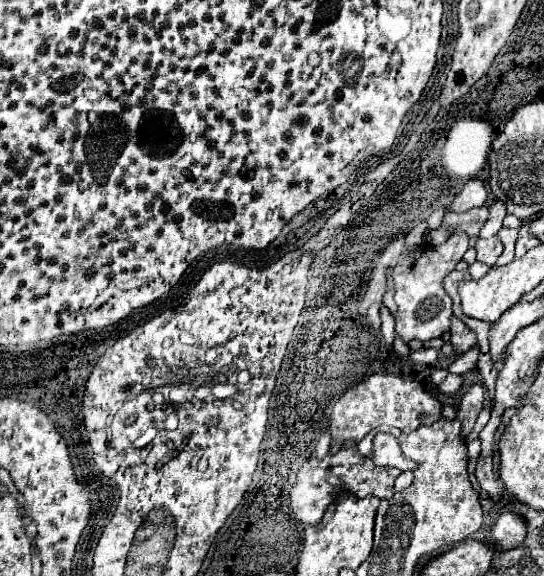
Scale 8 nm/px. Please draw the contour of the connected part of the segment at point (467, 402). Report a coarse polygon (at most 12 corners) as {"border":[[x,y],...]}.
{"border":[[474,384],[460,396],[456,418],[466,440],[482,410],[484,388]]}

